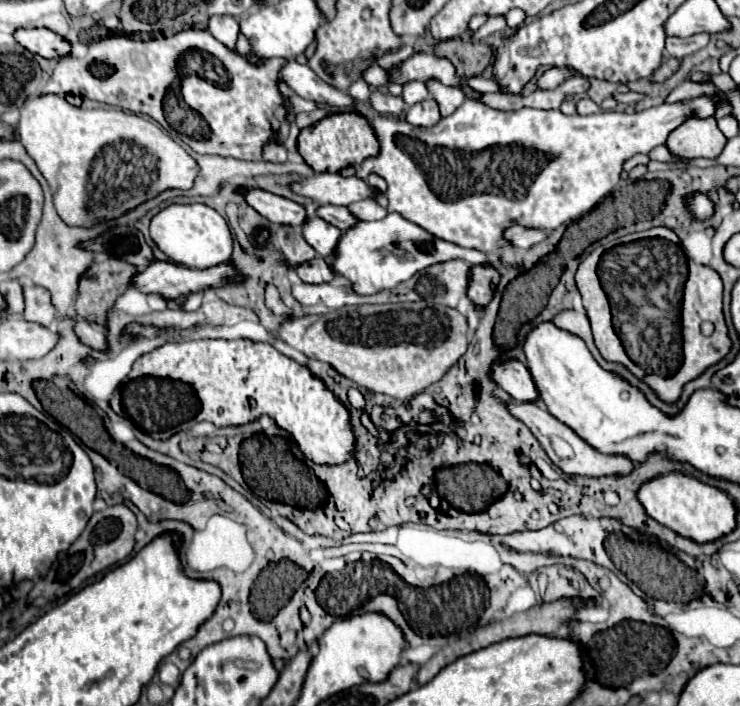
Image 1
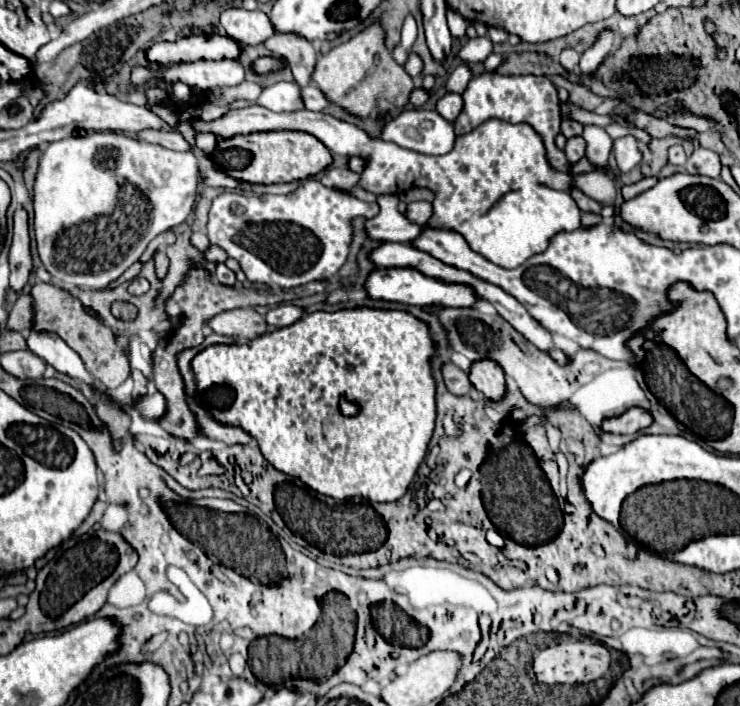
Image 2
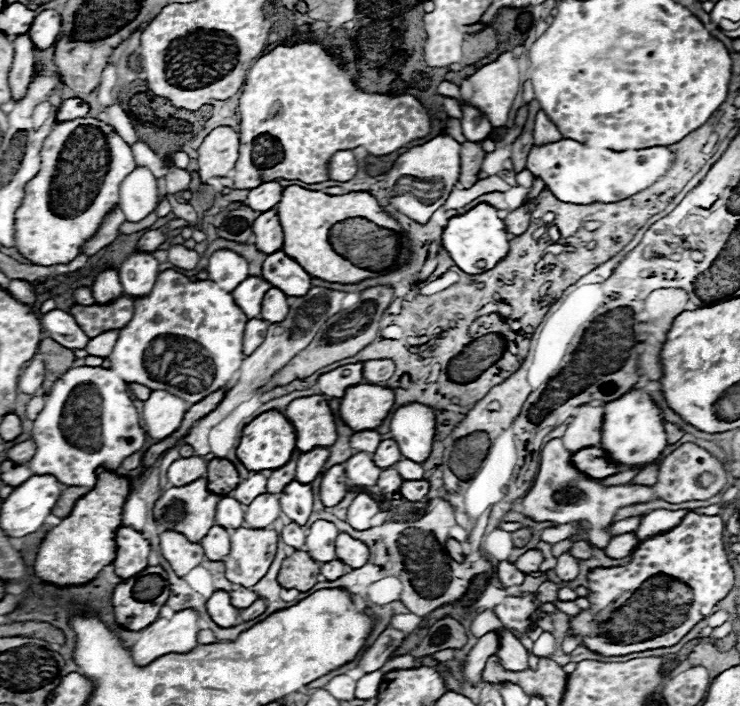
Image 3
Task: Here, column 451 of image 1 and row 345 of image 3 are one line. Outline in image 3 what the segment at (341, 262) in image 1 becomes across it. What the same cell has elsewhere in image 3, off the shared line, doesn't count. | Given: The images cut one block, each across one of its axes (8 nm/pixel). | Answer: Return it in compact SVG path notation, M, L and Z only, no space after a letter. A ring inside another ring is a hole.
M252 318L252 320L246 322L246 328L244 328L244 342L242 342L242 352L244 352L246 356L250 356L250 354L264 342L266 330L268 330L268 322L266 322L266 320Z

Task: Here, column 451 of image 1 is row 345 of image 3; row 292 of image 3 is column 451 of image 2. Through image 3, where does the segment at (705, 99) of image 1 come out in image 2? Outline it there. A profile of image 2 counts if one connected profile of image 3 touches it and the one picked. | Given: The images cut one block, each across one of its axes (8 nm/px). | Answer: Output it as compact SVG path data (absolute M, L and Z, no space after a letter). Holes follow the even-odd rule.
M246 106L238 110L228 110L222 118L206 122L194 120L192 128L196 132L210 132L218 140L232 138L236 134L270 132L270 130L298 130L308 132L322 140L332 152L342 156L358 156L366 160L360 174L358 186L372 194L392 194L392 190L428 188L434 192L432 216L428 220L430 228L452 230L454 224L470 222L472 216L486 214L492 204L506 192L520 190L526 184L542 184L554 190L566 190L574 186L570 172L558 172L550 166L546 158L546 148L542 136L526 122L510 124L504 120L488 120L472 132L458 136L454 148L444 156L426 156L414 150L396 146L394 142L384 142L380 138L370 138L362 128L350 122L342 122L324 112L272 112L264 106Z

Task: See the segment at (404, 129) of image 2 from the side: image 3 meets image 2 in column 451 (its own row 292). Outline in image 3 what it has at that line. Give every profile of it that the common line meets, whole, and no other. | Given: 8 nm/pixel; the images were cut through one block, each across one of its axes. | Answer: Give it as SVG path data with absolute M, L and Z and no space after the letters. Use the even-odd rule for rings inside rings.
M134 254L126 258L118 270L122 292L130 298L144 298L152 292L158 270L158 260L152 254Z

